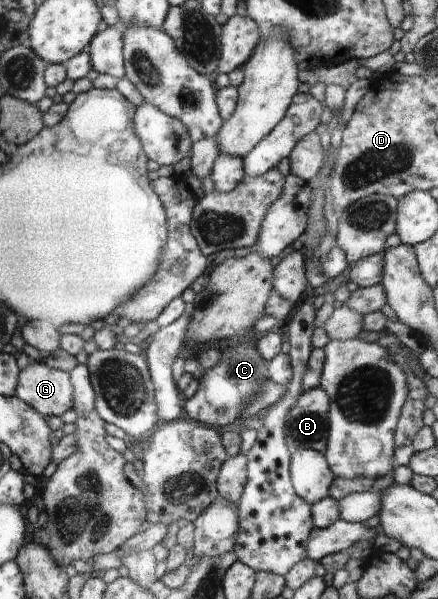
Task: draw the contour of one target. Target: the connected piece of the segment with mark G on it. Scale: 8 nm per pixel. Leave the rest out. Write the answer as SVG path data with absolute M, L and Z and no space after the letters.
M33 361L23 370L17 397L44 416L61 417L75 408L71 374L40 361Z

